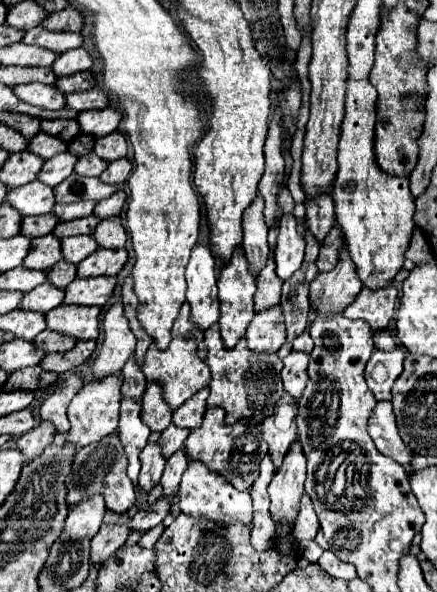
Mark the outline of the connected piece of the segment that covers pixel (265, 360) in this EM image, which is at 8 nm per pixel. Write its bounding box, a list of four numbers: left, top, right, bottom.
[205,323,285,423]

